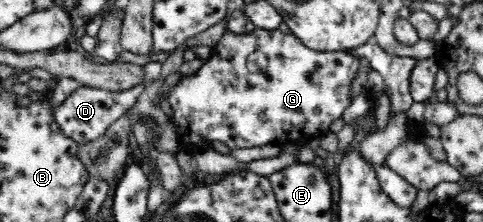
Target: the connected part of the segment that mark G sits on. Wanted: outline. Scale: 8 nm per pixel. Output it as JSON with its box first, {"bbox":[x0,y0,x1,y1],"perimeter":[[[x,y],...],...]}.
{"bbox":[168,29,360,150],"perimeter":[[[254,29],[250,33],[232,33],[226,30],[220,40],[215,45],[210,58],[200,66],[195,73],[181,75],[177,84],[168,94],[168,102],[171,104],[172,116],[171,125],[174,132],[180,138],[183,146],[190,150],[200,150],[207,146],[207,143],[222,142],[230,149],[235,148],[254,148],[254,146],[264,146],[264,144],[274,144],[274,146],[285,147],[287,144],[298,145],[303,147],[307,145],[310,138],[322,137],[333,120],[341,118],[341,114],[350,106],[352,97],[350,96],[350,84],[356,77],[357,70],[360,66],[359,59],[352,56],[347,51],[320,52],[308,48],[301,43],[300,39],[292,34],[284,34],[279,29],[266,30]]]}

